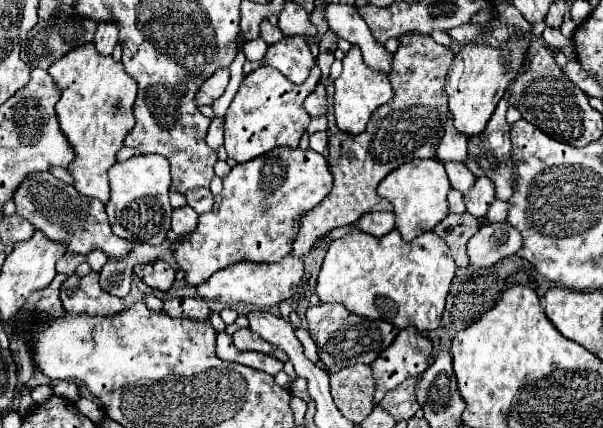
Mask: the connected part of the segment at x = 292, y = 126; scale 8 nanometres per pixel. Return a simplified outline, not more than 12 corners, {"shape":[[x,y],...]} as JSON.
{"shape":[[318,65],[296,85],[258,67],[226,113],[224,147],[244,163],[296,149]]}

